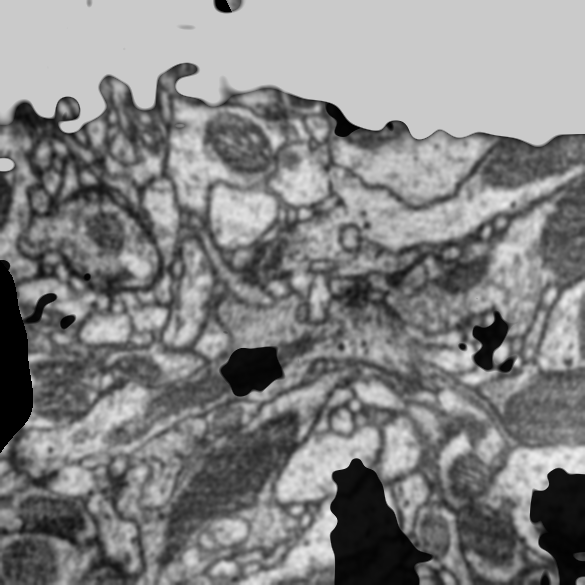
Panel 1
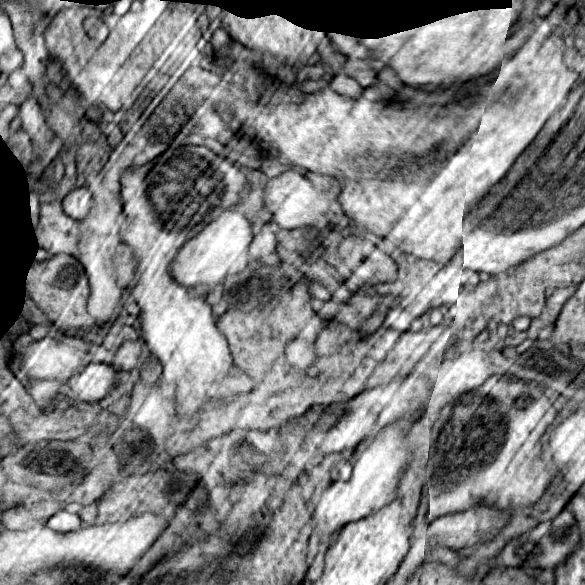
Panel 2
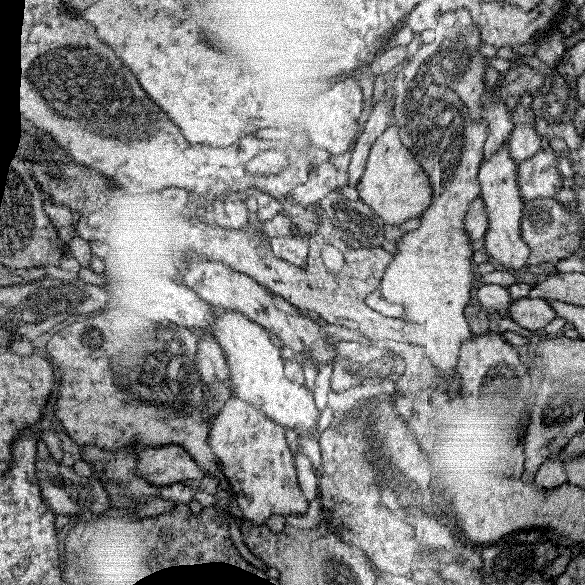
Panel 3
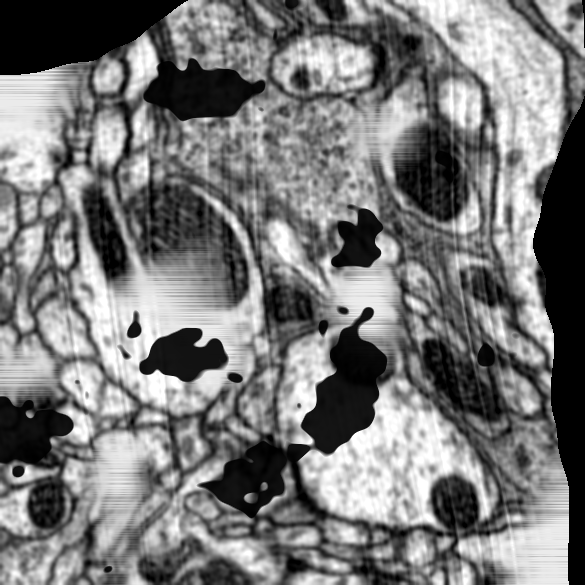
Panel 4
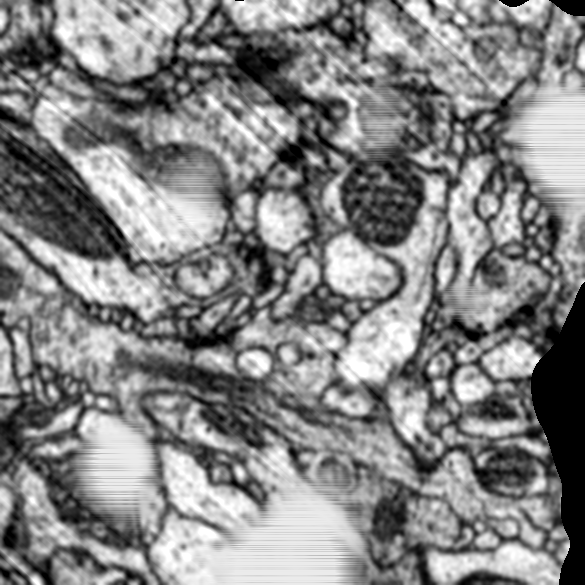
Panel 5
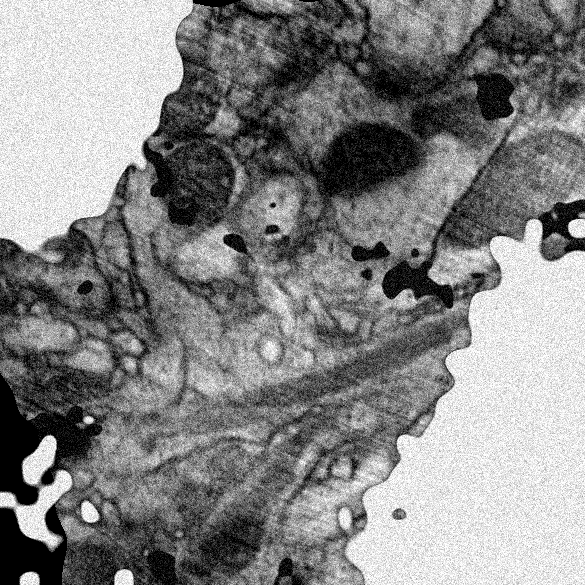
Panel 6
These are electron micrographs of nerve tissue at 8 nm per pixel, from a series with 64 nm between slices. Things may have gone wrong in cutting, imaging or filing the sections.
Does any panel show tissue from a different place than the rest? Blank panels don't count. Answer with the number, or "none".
4

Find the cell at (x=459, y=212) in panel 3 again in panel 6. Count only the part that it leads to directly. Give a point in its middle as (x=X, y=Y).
(x=189, y=185)

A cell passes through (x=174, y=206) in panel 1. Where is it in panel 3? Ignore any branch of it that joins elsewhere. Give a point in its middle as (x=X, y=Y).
(x=476, y=223)

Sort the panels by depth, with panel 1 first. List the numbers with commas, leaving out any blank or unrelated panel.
1, 6, 5, 2, 3

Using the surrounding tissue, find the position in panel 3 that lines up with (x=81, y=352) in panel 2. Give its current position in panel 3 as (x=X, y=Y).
(x=545, y=286)

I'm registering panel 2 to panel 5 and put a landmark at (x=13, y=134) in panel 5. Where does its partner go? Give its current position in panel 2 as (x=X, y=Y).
(x=584, y=103)

